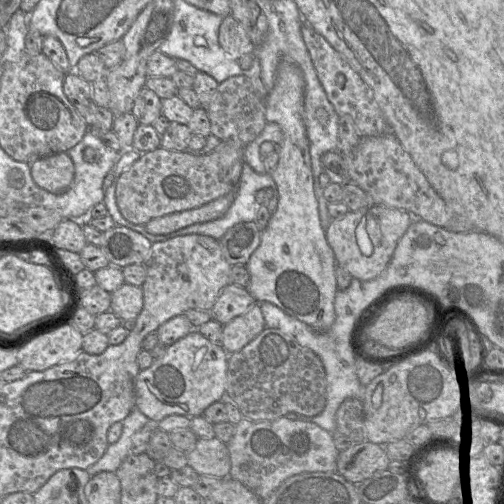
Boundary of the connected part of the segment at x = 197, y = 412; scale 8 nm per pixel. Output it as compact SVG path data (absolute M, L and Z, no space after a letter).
M193 329L187 336L168 346L163 357L155 359L149 368L139 372L135 384L135 407L153 423L173 414L189 418L202 416L211 404L224 399L228 356L222 344L212 343L197 329Z

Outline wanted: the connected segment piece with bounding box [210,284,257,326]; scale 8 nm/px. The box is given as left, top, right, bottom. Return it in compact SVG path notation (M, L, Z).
M229 284L222 290L210 311L212 320L224 326L243 315L256 303L247 288Z

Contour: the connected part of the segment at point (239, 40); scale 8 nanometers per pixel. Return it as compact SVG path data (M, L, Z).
M231 14L223 18L219 27L218 42L224 52L236 61L255 51L255 46L244 28Z

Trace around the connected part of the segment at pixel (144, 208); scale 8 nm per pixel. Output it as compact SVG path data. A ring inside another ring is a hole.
M221 142L205 155L175 152L162 147L142 153L116 181L116 203L122 216L136 225L176 212L199 208L237 188L243 165L244 145Z

